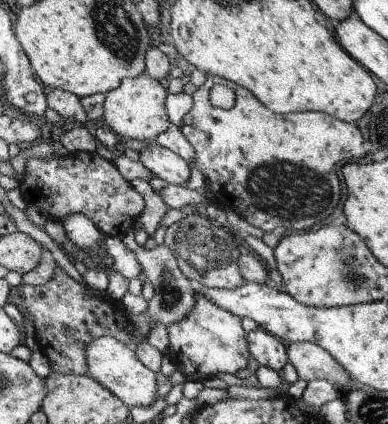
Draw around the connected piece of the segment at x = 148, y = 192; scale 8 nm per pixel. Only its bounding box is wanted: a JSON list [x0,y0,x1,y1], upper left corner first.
[130,180,169,236]

